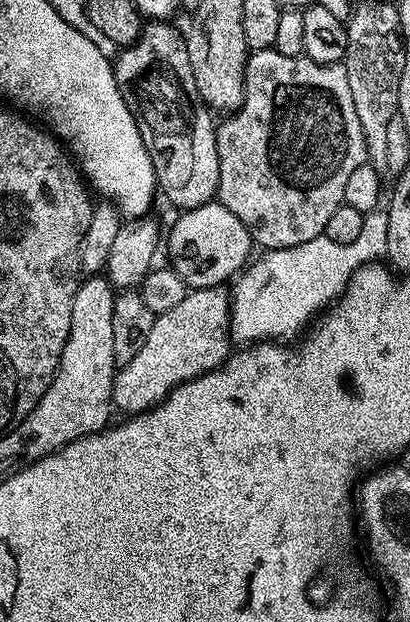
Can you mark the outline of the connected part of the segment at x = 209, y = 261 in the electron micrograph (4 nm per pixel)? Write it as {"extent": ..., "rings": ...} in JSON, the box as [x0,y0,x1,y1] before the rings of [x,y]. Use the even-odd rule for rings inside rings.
{"extent":[165,201,253,289],"rings":[[[219,201],[206,202],[204,206],[186,210],[178,216],[168,238],[166,235],[165,250],[169,252],[168,261],[171,268],[183,278],[188,287],[207,289],[210,286],[223,286],[227,282],[226,278],[234,279],[248,265],[252,257],[251,250],[253,251],[251,234],[245,228],[245,224],[237,220],[237,216],[233,216],[233,212],[229,212],[229,208],[225,208]]]}

